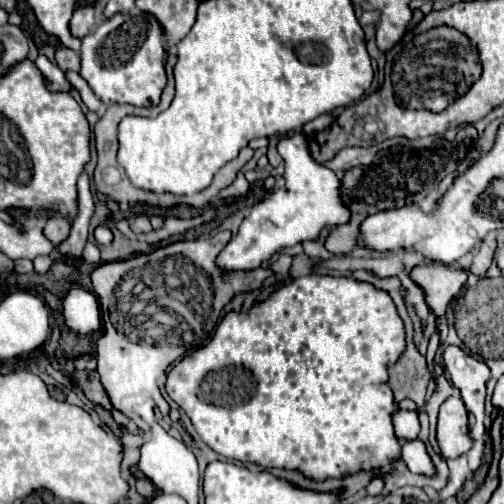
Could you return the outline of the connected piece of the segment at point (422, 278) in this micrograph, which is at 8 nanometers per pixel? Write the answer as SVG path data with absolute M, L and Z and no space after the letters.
M425 260L411 270L411 278L425 288L427 304L437 316L445 312L449 300L453 300L467 284L467 272L469 268L451 268L441 262Z

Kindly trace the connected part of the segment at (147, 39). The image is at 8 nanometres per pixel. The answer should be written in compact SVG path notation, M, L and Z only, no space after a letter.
M149 12L135 14L131 22L125 22L125 14L113 14L103 24L99 24L89 36L83 38L79 74L105 106L157 106L161 92L167 84L163 38L163 26Z

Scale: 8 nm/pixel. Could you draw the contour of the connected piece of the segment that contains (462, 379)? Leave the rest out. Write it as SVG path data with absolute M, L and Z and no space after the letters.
M447 346L443 352L445 368L451 382L459 388L461 398L469 412L469 430L473 440L486 438L485 386L491 378L489 368L483 360L465 354L459 346Z

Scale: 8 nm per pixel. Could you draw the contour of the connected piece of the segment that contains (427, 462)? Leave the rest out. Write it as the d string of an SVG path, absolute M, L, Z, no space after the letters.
M419 438L405 442L401 458L413 474L421 474L421 476L429 476L429 478L433 478L437 474L437 468L435 468L435 464L427 452L427 446Z

